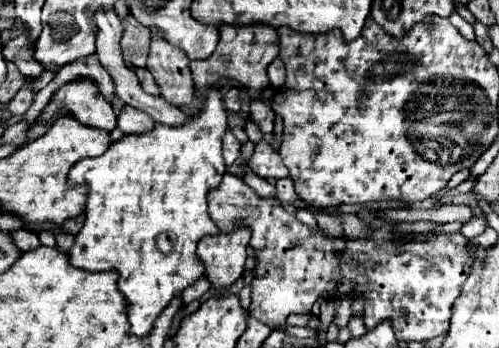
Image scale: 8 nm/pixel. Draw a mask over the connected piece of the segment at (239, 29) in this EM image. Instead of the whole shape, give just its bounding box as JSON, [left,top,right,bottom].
[191,24,279,98]

